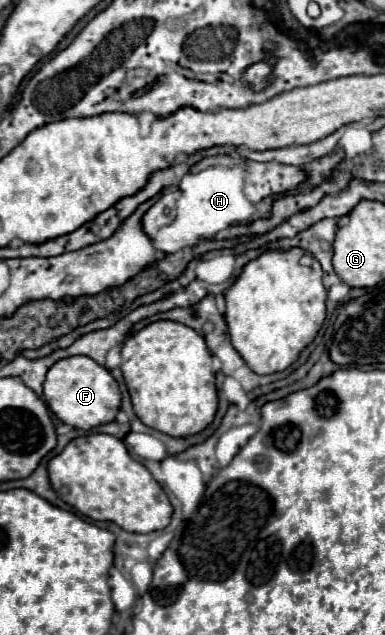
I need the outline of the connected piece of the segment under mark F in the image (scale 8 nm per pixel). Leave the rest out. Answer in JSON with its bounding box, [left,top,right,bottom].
[44,356,120,430]

